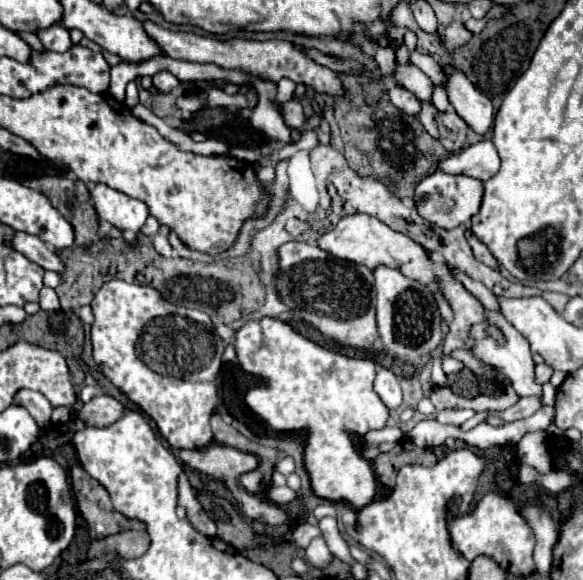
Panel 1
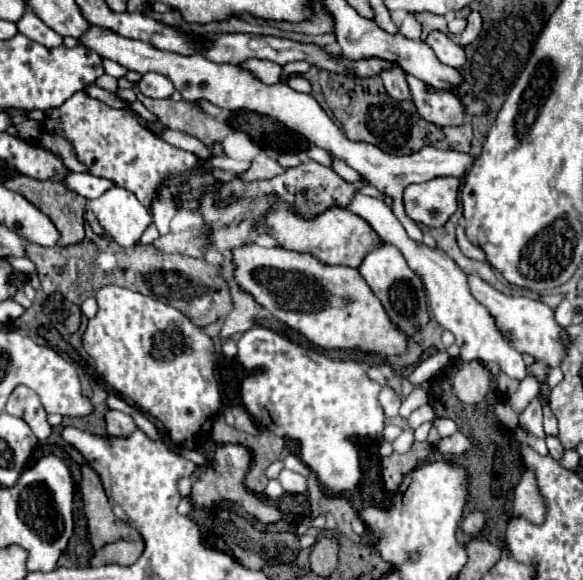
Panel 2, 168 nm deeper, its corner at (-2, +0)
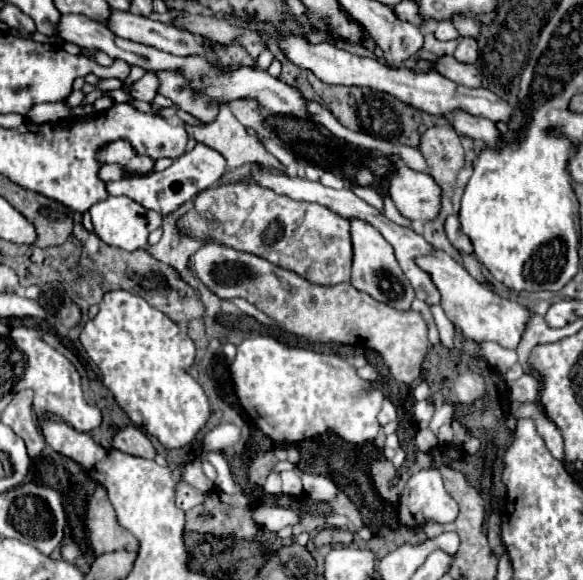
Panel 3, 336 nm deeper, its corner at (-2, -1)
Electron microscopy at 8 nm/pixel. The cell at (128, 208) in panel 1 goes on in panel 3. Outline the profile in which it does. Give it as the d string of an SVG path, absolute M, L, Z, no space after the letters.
M109 196L103 202L97 202L89 208L91 220L93 220L93 230L95 234L109 246L117 246L123 250L139 250L145 248L147 244L147 236L157 230L163 222L163 216L155 210L147 210L141 204L137 204L135 200L129 200L127 196Z

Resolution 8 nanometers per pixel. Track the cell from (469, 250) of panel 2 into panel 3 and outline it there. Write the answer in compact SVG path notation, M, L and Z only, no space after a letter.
M449 214L449 216L445 218L445 232L447 232L449 242L451 242L457 250L461 250L461 252L465 252L465 254L473 254L471 240L463 234L457 214Z

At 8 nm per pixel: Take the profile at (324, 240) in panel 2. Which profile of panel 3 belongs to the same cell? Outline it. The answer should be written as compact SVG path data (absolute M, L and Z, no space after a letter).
M237 182L199 192L193 198L193 208L181 216L175 226L183 236L255 254L279 268L299 274L311 284L335 286L349 282L353 258L349 220L321 204L297 202L257 184Z

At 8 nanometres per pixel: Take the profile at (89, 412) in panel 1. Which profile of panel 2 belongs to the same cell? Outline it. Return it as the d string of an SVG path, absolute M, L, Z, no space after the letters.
M115 409L107 411L105 423L107 423L107 435L111 435L111 437L123 437L123 435L129 435L129 431L137 429L137 425L133 423L133 419L127 413L115 411Z

